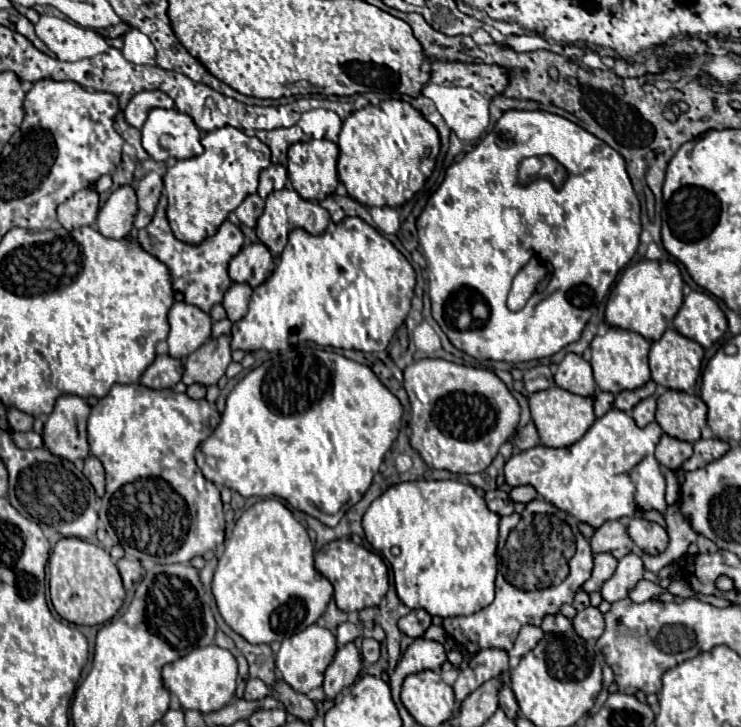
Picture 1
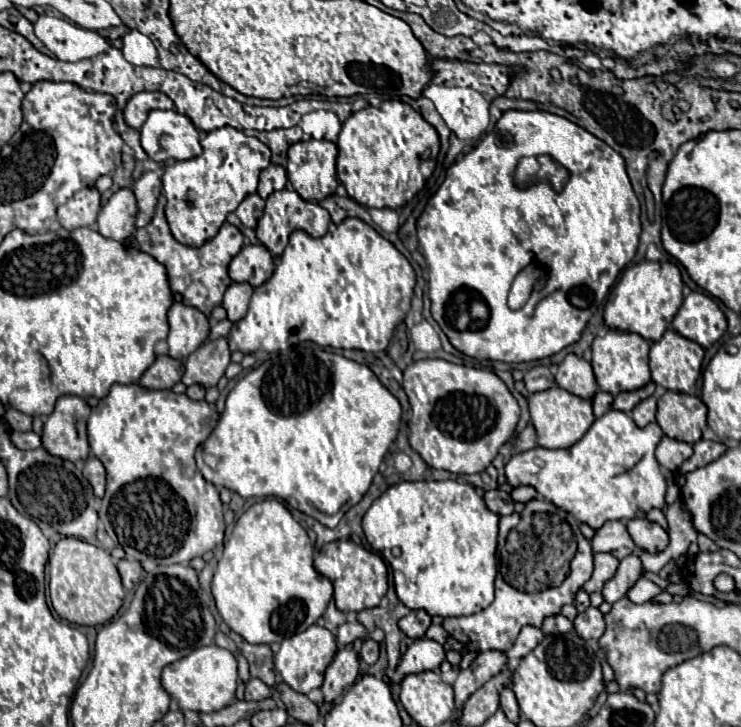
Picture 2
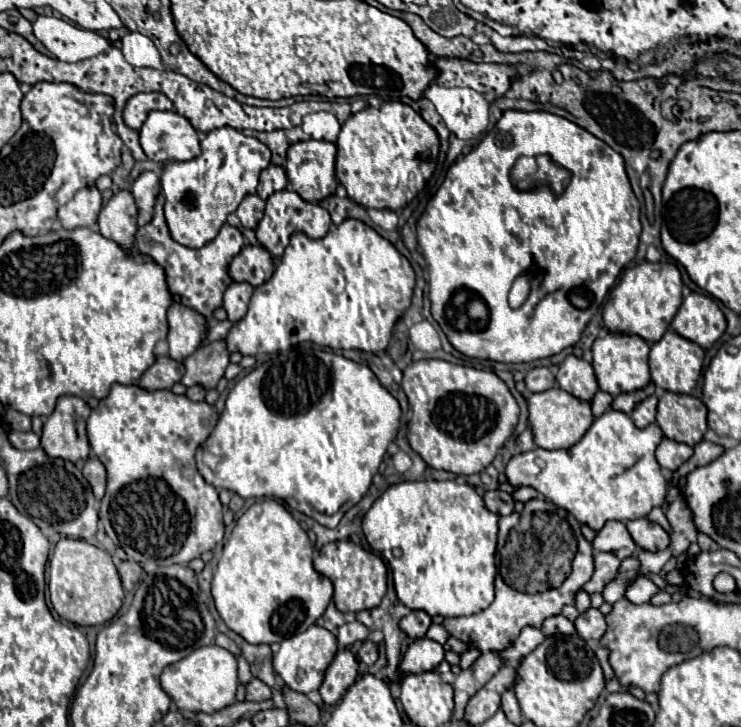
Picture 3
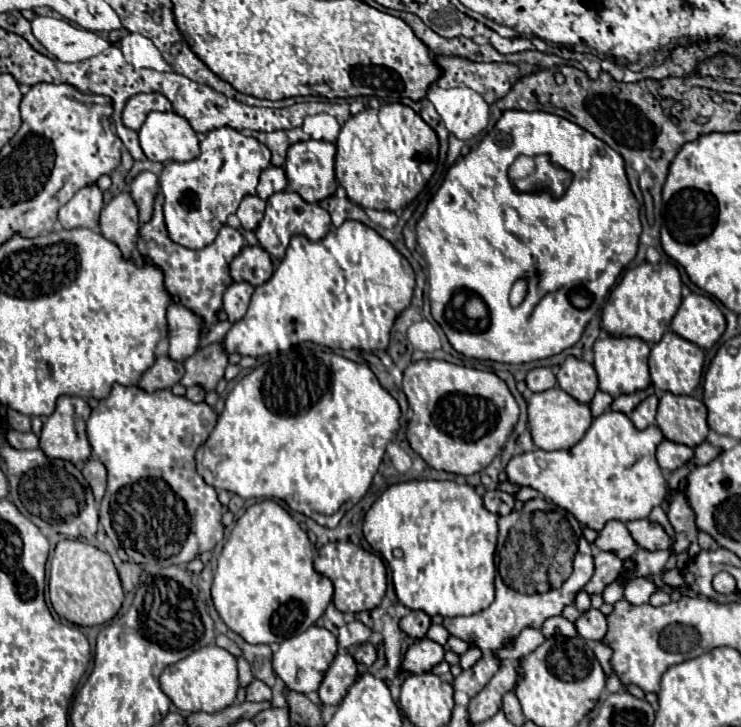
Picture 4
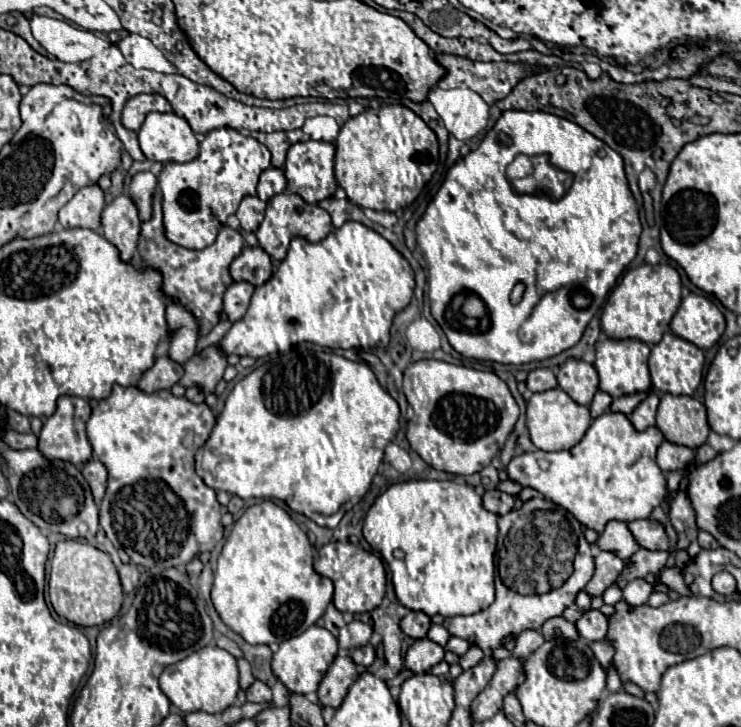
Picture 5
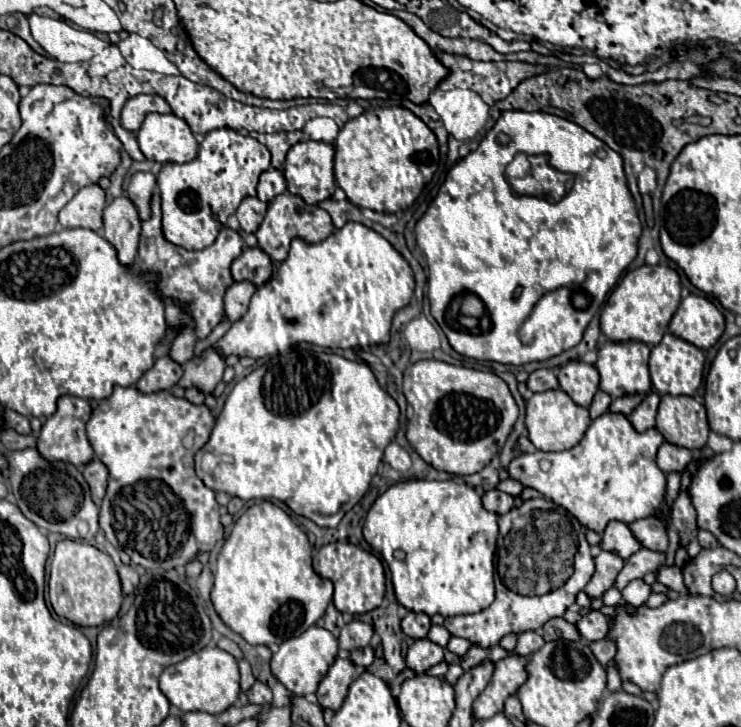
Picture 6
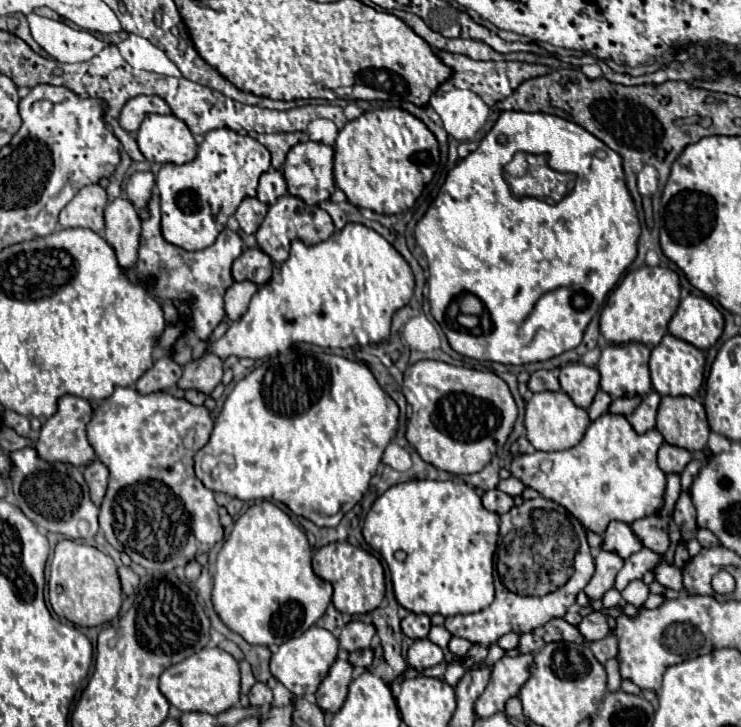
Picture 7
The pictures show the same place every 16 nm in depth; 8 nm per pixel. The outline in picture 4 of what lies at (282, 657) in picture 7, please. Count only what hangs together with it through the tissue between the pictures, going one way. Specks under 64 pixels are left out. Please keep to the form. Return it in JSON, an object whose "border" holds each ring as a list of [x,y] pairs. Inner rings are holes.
{"border":[[[310,626],[306,632],[298,634],[298,636],[292,636],[292,638],[288,638],[280,644],[280,650],[274,654],[272,666],[274,666],[274,672],[284,680],[284,684],[290,690],[308,694],[312,690],[318,690],[318,686],[322,684],[324,672],[332,664],[336,652],[338,652],[336,636],[332,632],[328,632],[326,628]]]}

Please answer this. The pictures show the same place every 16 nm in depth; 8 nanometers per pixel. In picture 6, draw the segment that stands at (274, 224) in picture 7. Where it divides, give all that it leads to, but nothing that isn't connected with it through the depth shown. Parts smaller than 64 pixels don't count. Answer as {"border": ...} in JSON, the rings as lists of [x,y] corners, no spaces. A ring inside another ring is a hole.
{"border":[[[280,194],[276,196],[266,210],[266,216],[260,224],[260,228],[256,230],[256,238],[258,238],[258,246],[268,252],[268,256],[276,262],[282,262],[284,256],[288,256],[288,248],[290,248],[290,240],[292,238],[304,238],[306,242],[314,244],[320,242],[324,238],[328,238],[334,232],[332,226],[332,218],[326,210],[322,210],[320,206],[310,206],[306,204],[300,196],[294,194]]]}

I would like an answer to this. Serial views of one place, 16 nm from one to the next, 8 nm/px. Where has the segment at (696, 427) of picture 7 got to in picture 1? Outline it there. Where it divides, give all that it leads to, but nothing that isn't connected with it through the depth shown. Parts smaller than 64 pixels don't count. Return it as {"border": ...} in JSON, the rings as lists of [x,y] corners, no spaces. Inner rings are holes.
{"border":[[[664,390],[658,396],[656,420],[668,436],[694,442],[706,426],[706,404],[698,396]]]}

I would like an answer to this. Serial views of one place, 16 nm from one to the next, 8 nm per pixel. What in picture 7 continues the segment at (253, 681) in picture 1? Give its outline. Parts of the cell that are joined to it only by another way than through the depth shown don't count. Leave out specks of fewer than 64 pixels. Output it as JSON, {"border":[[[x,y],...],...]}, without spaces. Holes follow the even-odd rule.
{"border":[[[256,682],[256,684],[252,686],[252,690],[248,692],[248,700],[250,700],[250,704],[254,704],[254,706],[272,704],[272,690],[270,690],[266,684]]]}

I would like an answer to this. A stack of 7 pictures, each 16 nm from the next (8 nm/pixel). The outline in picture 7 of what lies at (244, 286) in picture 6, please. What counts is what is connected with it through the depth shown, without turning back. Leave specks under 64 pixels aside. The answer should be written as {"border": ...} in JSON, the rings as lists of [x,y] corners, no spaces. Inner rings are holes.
{"border":[[[244,280],[244,282],[234,282],[226,296],[224,296],[224,310],[230,322],[238,320],[240,316],[244,316],[244,312],[248,310],[248,302],[252,298],[252,294],[258,290],[256,284]]]}

